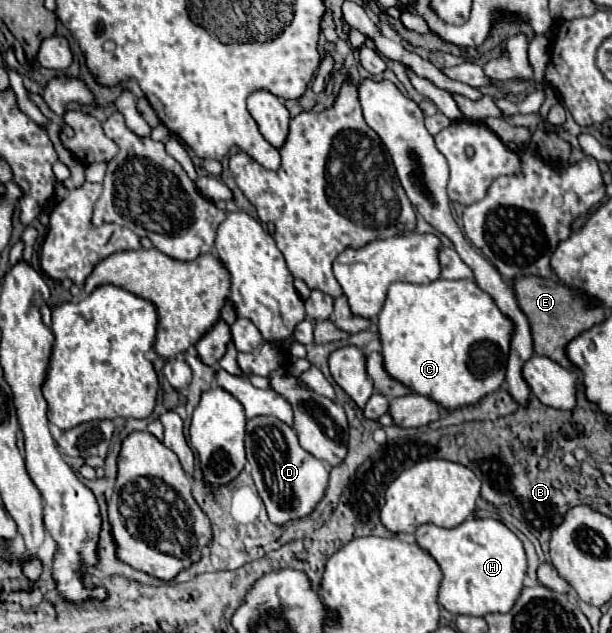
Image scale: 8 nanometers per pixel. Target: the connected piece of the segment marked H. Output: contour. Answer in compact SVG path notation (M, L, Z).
M471 516L451 530L423 524L415 532L415 540L443 572L439 604L447 612L455 616L485 616L491 612L509 612L513 608L523 588L527 558L521 540L503 522Z

